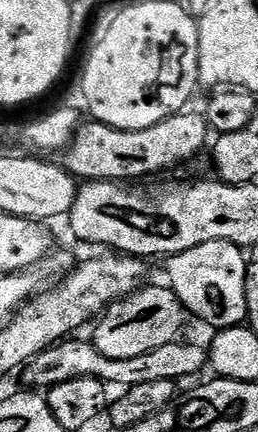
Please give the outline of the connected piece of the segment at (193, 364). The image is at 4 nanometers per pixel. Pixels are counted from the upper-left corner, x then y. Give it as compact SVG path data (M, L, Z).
M63 340L56 346L50 347L43 354L38 354L25 367L27 387L49 388L64 380L72 380L80 376L98 378L111 387L129 388L136 384L148 384L151 380L179 380L190 378L208 366L208 350L205 345L197 346L194 342L175 340L164 344L164 348L152 348L152 352L143 352L140 356L132 356L132 360L112 360L101 354L89 341L74 342Z

